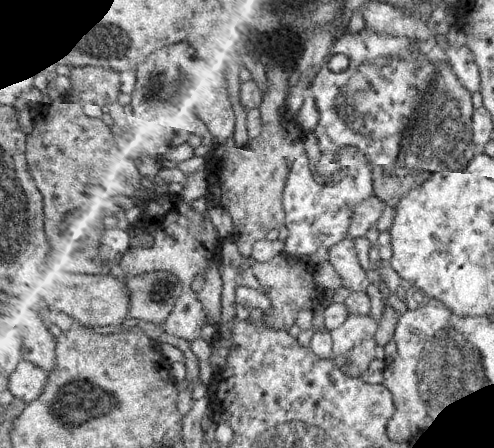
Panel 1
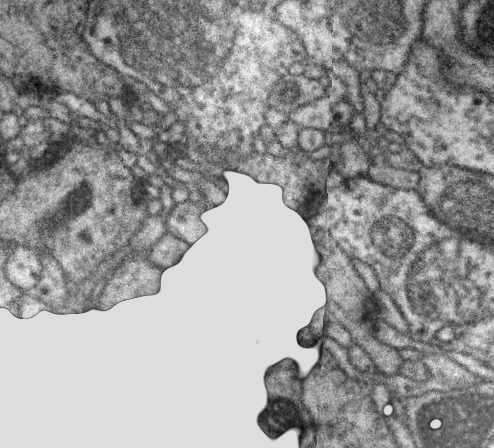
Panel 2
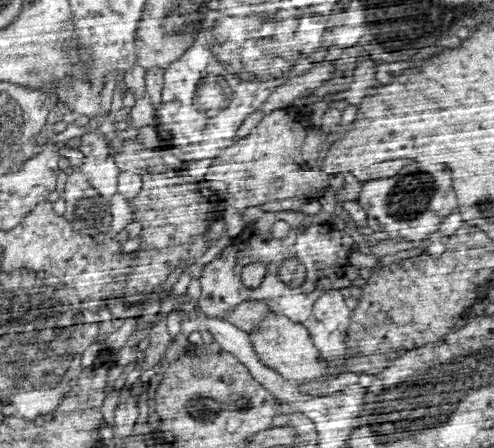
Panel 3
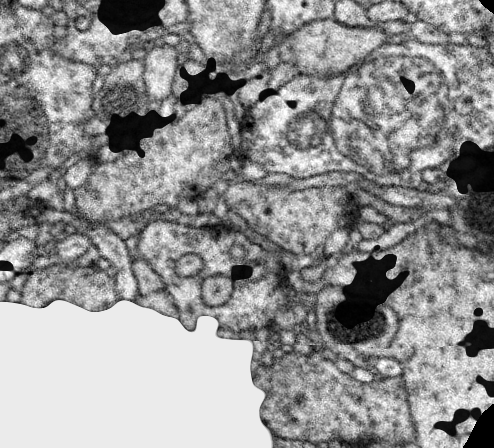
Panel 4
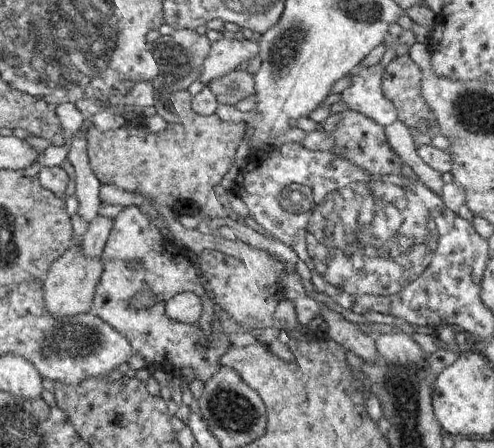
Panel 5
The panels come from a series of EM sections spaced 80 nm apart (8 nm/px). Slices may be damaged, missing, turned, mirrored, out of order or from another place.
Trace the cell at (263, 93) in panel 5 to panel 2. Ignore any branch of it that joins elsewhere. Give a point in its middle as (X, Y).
(441, 26)

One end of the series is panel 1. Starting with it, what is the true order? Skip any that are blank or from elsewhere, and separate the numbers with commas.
1, 2, 3, 4, 5

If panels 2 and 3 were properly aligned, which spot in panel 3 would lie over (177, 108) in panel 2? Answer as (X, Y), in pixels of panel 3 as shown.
(108, 321)

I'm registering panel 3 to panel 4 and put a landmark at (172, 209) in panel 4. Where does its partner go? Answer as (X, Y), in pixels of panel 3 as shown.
(202, 248)

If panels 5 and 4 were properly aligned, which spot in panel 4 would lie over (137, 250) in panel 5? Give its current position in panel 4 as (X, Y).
(182, 254)

